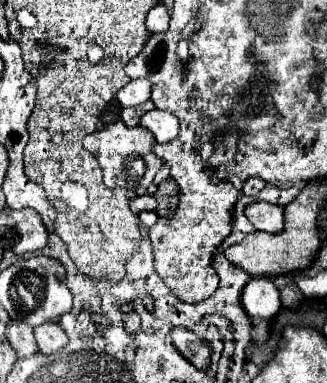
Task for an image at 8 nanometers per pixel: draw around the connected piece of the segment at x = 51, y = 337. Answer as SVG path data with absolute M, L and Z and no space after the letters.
M44 323L40 327L34 327L34 335L38 341L38 351L40 353L56 353L68 343L68 335L58 323Z

